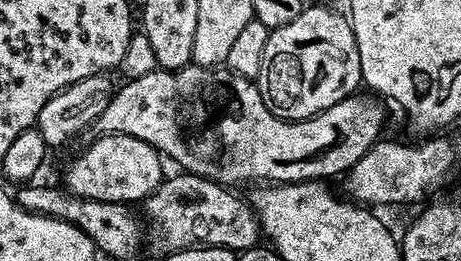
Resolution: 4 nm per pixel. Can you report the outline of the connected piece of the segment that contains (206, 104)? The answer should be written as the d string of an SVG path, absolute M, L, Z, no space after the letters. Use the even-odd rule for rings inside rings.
M194 64L182 66L180 70L160 70L158 68L151 70L147 75L137 76L123 82L124 86L114 91L105 108L94 123L94 129L99 134L124 134L125 136L137 136L137 140L145 140L153 149L162 152L168 159L172 158L176 162L180 171L196 174L202 178L208 178L210 182L218 182L221 186L228 188L239 188L242 182L255 182L254 184L278 184L281 182L313 182L316 180L331 180L334 174L338 176L346 175L349 167L357 164L373 144L384 137L383 134L383 106L384 103L378 97L367 96L371 98L359 98L352 96L325 108L320 114L314 114L312 118L300 118L298 120L288 120L278 118L269 108L265 108L263 97L259 91L258 85L250 78L242 78L240 74L235 74L226 68L199 67Z

